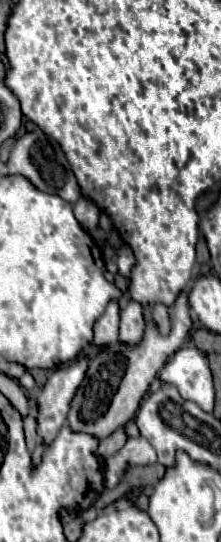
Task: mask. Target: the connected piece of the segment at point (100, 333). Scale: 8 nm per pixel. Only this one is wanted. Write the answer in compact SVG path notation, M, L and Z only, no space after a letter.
M110 301L108 307L106 307L106 313L94 325L94 339L92 339L92 343L96 347L106 347L106 345L118 341L118 321L120 321L118 303Z

